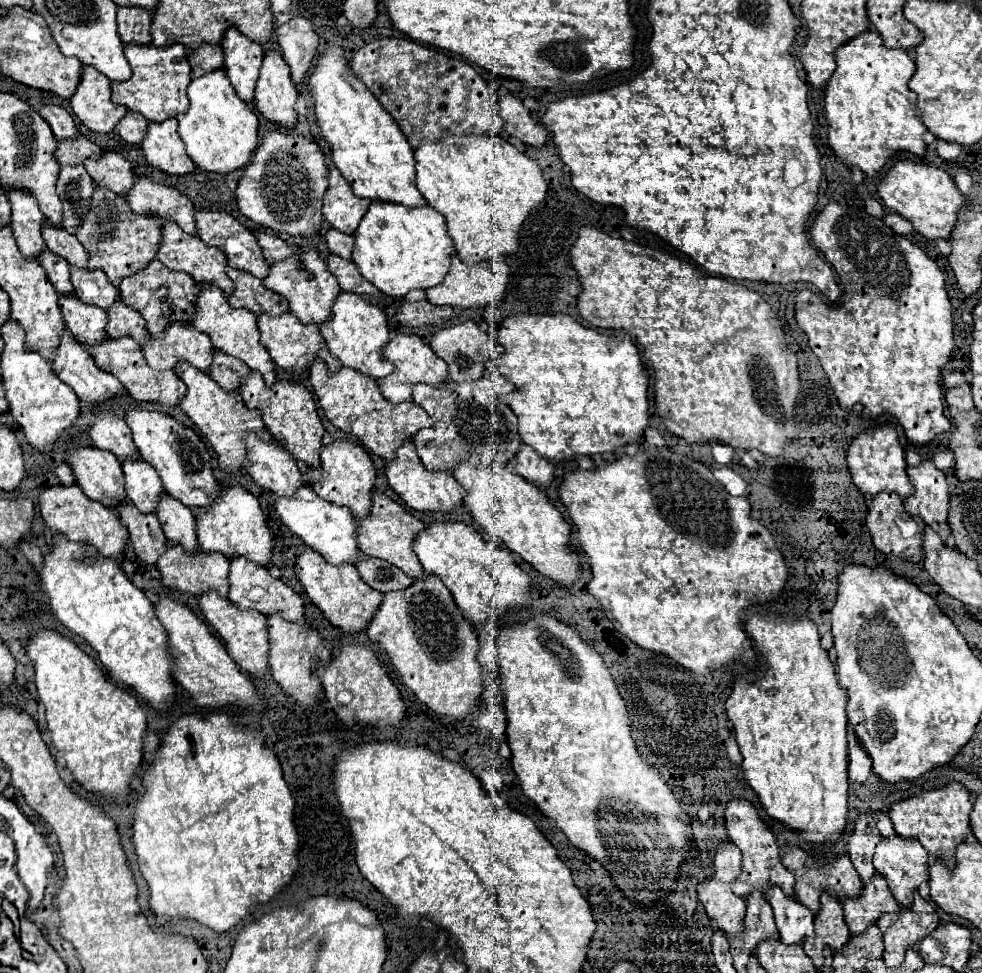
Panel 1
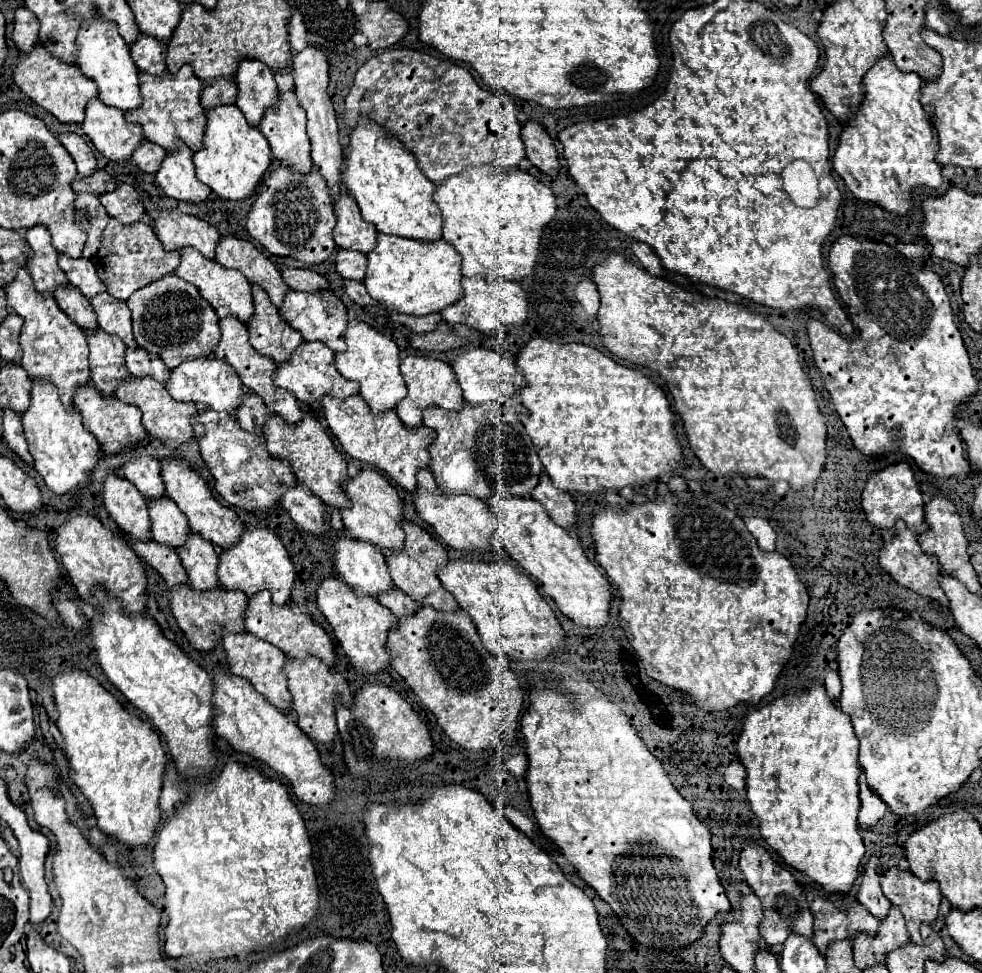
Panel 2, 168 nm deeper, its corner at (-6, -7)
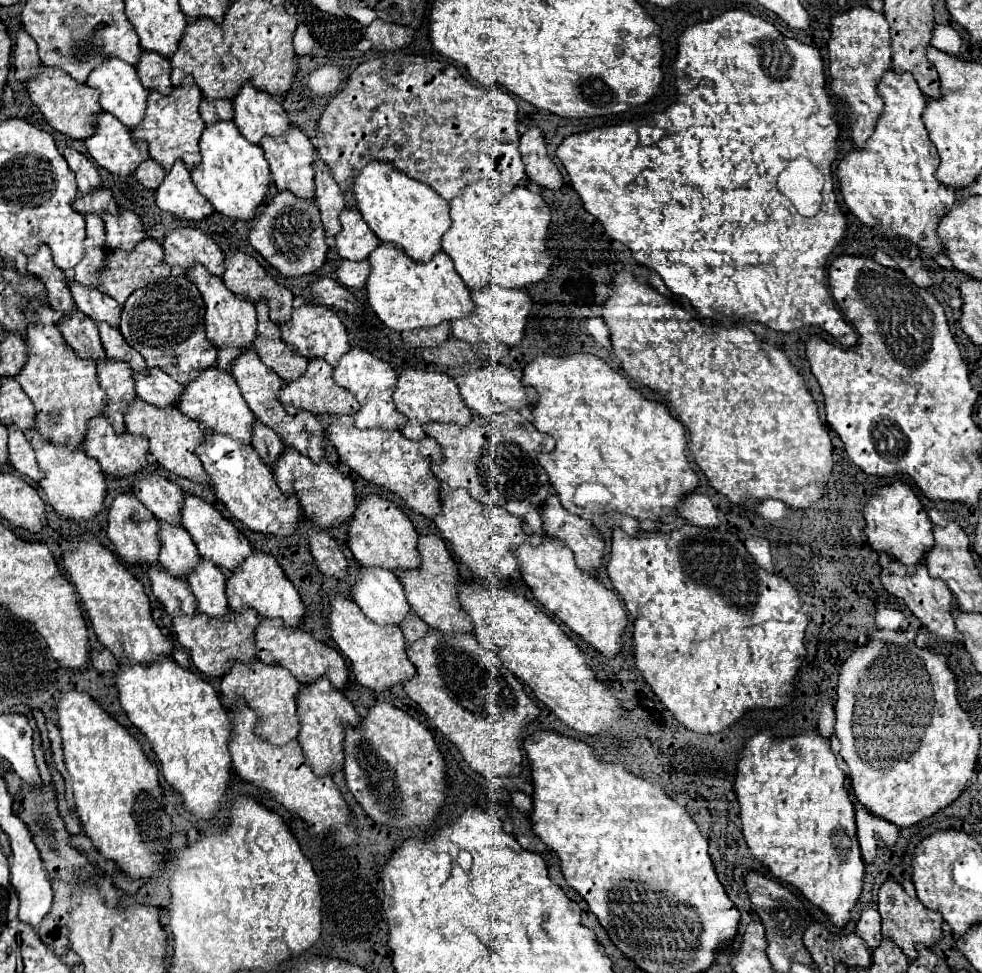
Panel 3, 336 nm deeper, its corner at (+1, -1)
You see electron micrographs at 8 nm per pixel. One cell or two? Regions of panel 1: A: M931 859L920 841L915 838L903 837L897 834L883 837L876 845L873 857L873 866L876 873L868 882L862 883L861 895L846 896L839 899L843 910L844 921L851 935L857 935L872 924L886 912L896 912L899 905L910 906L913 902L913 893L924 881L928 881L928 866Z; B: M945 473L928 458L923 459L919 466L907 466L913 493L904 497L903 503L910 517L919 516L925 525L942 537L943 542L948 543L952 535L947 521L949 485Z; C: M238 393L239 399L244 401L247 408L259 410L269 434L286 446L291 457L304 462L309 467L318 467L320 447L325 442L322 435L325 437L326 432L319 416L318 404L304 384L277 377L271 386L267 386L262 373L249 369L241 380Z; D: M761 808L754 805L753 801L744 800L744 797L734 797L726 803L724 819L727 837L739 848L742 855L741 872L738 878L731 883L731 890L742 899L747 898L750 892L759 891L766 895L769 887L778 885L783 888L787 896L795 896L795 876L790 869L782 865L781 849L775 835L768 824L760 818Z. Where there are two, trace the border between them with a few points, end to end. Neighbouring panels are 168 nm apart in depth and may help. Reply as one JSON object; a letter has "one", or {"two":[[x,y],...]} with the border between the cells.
{"A":{"two":[[876,871],[887,883],[898,905]]},"B":"one","C":"one","D":"one"}

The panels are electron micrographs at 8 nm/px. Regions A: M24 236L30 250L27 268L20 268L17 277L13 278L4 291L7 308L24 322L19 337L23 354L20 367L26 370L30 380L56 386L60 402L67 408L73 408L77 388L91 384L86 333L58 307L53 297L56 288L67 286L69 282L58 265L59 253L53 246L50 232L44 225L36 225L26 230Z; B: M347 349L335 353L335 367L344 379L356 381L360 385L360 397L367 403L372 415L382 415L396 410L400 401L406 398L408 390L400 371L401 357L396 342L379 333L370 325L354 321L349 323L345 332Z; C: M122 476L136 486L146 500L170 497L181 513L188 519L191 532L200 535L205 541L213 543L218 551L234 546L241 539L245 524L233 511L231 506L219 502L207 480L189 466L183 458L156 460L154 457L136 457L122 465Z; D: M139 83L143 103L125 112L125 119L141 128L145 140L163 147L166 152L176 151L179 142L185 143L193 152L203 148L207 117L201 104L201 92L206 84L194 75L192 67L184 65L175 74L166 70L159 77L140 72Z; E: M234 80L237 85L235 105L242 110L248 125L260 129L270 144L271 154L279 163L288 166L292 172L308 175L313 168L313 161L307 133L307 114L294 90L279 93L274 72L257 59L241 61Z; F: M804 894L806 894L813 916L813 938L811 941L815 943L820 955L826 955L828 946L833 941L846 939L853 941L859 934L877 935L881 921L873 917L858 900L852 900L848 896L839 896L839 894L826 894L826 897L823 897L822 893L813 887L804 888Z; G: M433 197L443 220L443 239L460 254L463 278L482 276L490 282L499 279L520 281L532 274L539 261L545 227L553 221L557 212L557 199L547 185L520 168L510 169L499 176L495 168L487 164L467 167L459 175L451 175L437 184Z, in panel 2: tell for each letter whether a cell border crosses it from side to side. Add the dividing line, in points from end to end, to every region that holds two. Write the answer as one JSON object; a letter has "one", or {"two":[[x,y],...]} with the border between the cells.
{"A":{"two":[[27,268],[26,270],[31,276],[34,287],[43,294],[52,296]]},"B":"one","C":{"two":[[159,460],[160,477],[163,480],[167,496]]},"D":"one","E":{"two":[[279,93],[275,106],[268,108],[264,112],[257,127]]},"F":"one","G":"one"}

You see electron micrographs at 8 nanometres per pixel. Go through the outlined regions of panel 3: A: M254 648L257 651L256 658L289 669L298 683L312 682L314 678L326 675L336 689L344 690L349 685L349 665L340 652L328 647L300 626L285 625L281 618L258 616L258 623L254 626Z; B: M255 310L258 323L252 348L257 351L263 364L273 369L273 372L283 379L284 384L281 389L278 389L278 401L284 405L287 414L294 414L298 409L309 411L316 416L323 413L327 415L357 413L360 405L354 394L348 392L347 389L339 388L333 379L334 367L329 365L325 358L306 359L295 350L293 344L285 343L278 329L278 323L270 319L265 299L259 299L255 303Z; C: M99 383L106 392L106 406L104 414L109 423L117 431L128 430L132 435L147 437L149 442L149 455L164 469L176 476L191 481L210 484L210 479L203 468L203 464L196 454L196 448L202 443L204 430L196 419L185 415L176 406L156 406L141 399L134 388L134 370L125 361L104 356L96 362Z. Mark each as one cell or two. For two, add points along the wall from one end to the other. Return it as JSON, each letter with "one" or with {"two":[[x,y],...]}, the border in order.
{"A":"one","B":{"two":[[308,359],[304,372],[298,377],[284,382]]},"C":{"two":[[138,396],[125,407],[123,422],[126,429]]}}

